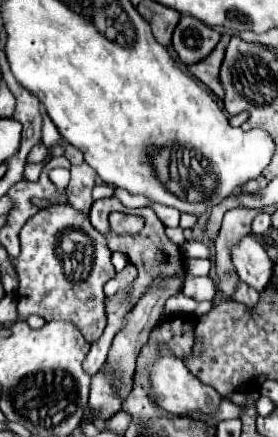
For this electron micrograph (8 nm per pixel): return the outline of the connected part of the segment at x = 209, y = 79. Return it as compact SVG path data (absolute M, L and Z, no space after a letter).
M222 35L222 43L218 43L216 51L210 53L210 59L204 59L202 63L196 63L194 67L188 67L190 73L200 79L218 99L224 99L224 87L220 81L220 65L224 59L226 43L230 41L230 35Z

